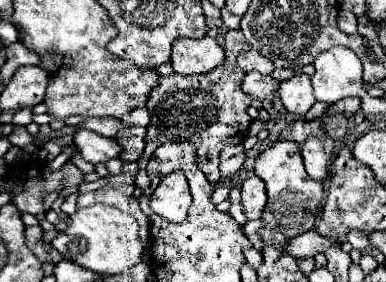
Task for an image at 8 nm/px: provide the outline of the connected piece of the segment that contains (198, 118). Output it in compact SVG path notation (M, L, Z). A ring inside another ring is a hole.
M229 30L225 34L225 62L217 68L213 68L209 74L195 74L195 76L181 76L171 74L167 78L161 78L161 82L151 90L147 108L151 112L151 122L147 126L147 146L143 156L139 158L141 166L135 178L135 186L145 190L149 186L149 176L145 172L145 164L153 156L153 152L173 140L189 140L197 146L197 160L203 174L217 184L221 180L219 172L219 152L225 146L233 146L243 142L247 136L251 118L247 114L247 106L251 104L249 94L241 90L241 78L245 72L237 66L235 58L239 52L249 50L249 42L245 42L245 36L241 30Z

